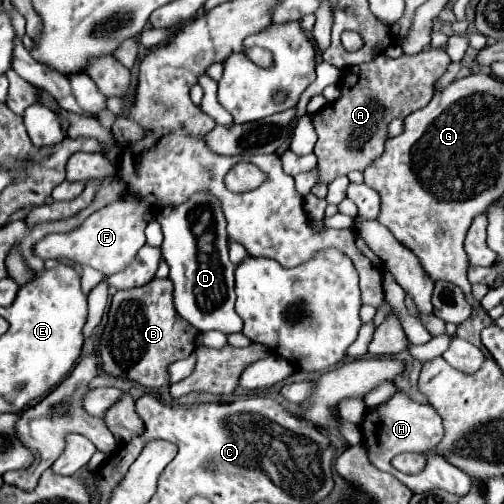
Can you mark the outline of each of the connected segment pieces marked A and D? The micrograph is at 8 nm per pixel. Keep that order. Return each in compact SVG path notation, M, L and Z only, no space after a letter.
M426 48L418 54L402 54L400 58L388 58L380 54L376 60L368 64L350 66L344 70L338 88L340 98L332 102L330 106L318 110L316 114L310 114L310 120L314 124L314 130L318 134L316 142L316 158L318 158L318 182L330 184L338 176L348 176L354 170L364 172L374 158L380 158L386 146L388 136L388 124L394 118L406 118L418 108L426 106L434 94L434 82L444 74L449 66L449 56L442 49Z
M202 190L198 194L192 194L190 200L186 200L180 206L164 208L158 212L156 220L162 226L164 242L162 242L162 256L166 264L170 266L170 280L174 282L174 304L178 314L190 322L200 332L206 330L220 330L224 334L234 334L242 330L242 320L238 318L234 310L234 270L236 266L228 260L228 238L226 238L226 218L222 214L222 204L214 194Z

